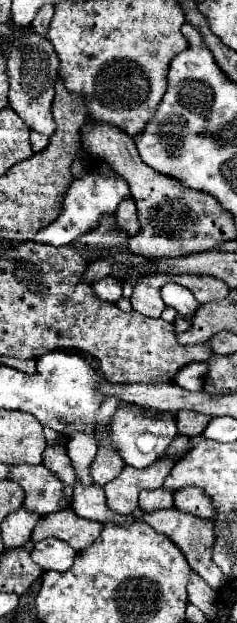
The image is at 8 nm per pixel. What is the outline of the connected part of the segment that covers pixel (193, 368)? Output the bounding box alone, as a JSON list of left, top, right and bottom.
[174,363,206,391]

